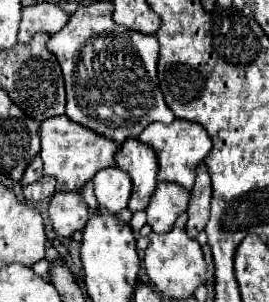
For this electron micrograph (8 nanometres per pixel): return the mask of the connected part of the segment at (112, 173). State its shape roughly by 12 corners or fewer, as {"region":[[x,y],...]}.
{"region":[[119,167],[93,177],[95,197],[109,213],[127,207],[129,177]]}

